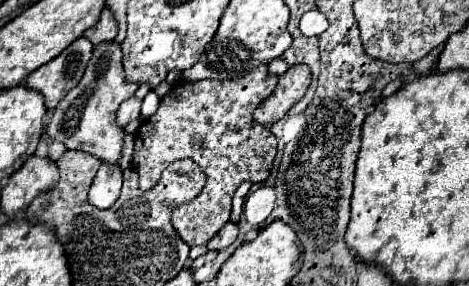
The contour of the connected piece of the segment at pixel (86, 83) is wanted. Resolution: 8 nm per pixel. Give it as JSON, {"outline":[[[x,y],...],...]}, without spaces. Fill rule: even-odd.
{"outline":[[[116,40],[100,42],[94,46],[92,58],[84,70],[78,88],[72,88],[54,108],[54,114],[46,126],[46,134],[52,140],[62,142],[66,148],[88,152],[102,162],[118,164],[118,156],[122,156],[122,140],[124,132],[114,124],[114,112],[118,104],[138,90],[138,84],[124,84],[124,68],[122,68],[122,48]]]}

